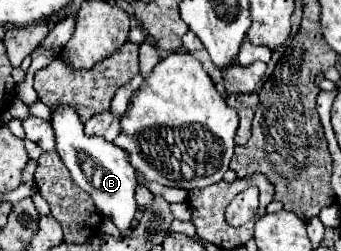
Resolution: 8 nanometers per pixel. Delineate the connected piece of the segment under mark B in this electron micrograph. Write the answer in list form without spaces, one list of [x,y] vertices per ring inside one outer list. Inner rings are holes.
[[[62,106],[52,110],[52,128],[56,134],[56,146],[58,146],[58,154],[62,158],[62,162],[66,164],[66,168],[70,170],[72,180],[92,196],[94,206],[98,208],[98,212],[106,218],[110,218],[120,232],[128,232],[130,224],[138,212],[138,202],[136,202],[136,188],[138,184],[138,176],[136,176],[136,168],[130,164],[130,156],[126,156],[126,152],[122,152],[122,148],[114,146],[112,142],[100,138],[100,136],[86,136],[84,134],[84,124],[78,120],[78,114],[74,112],[74,108]],[[90,160],[92,172],[88,174],[84,170],[84,162]]]

